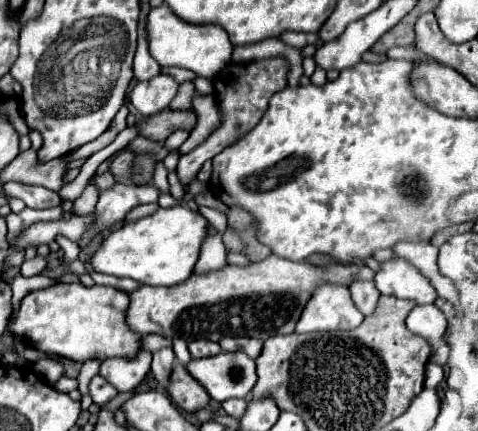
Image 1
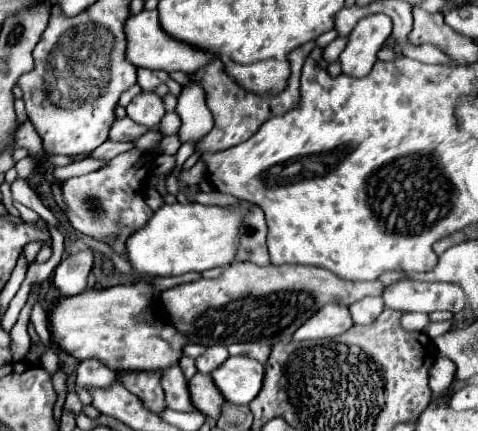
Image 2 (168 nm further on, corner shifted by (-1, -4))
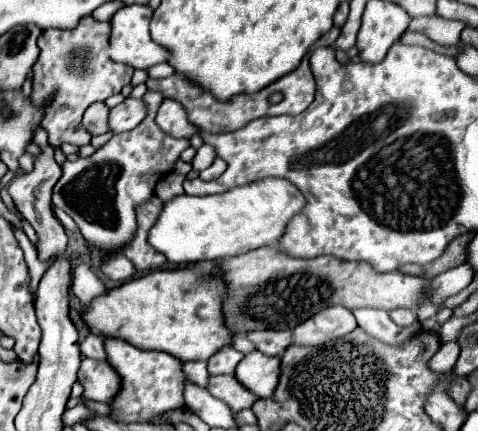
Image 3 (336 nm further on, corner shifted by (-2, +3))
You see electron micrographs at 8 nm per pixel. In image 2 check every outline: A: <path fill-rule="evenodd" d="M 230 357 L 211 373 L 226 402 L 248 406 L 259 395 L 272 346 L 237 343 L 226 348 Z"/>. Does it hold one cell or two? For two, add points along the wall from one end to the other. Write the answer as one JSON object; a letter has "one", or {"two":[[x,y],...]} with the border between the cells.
{"A":{"two":[[230,356],[248,356],[265,364]]}}

